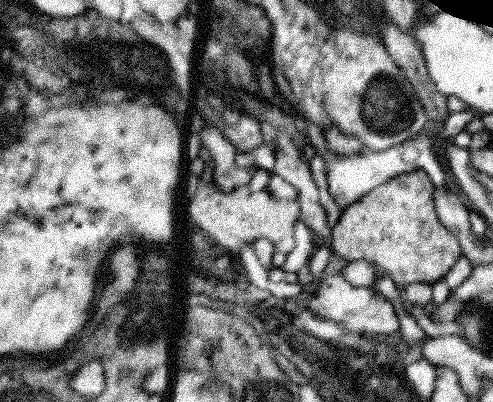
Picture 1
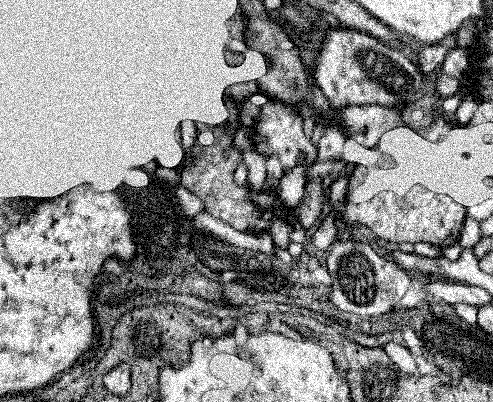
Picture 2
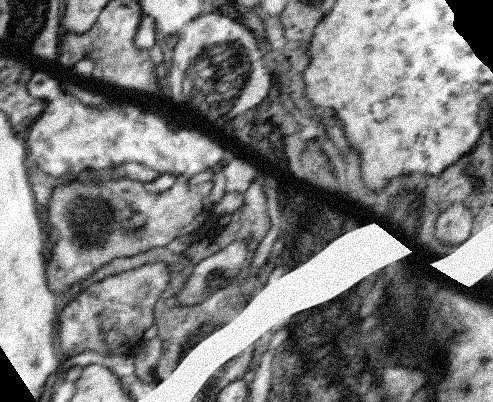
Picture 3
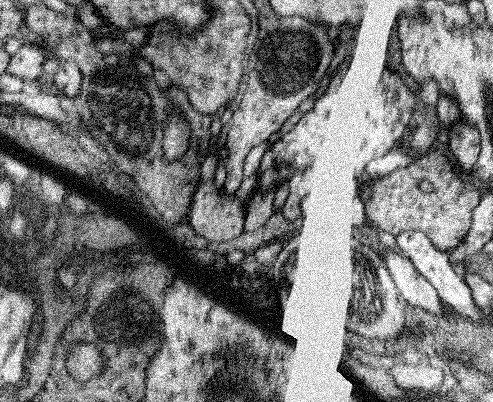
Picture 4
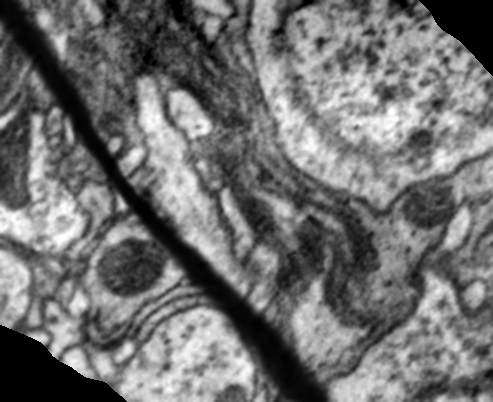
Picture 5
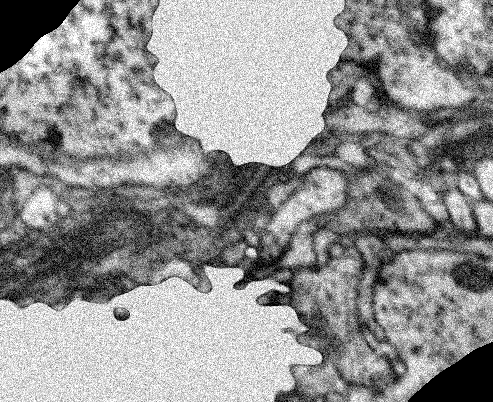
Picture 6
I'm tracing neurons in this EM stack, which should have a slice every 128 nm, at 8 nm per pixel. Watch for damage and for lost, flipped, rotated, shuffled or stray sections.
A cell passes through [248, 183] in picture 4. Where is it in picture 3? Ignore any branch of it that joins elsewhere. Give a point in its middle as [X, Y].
[218, 189]

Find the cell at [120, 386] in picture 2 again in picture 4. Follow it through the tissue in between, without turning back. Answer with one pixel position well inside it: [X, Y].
[84, 362]

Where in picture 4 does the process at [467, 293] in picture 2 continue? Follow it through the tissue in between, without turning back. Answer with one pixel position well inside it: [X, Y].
[414, 288]

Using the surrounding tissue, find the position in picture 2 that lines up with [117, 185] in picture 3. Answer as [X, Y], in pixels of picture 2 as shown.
[318, 87]

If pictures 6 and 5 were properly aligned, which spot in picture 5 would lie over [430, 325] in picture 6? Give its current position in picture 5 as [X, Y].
[171, 372]

